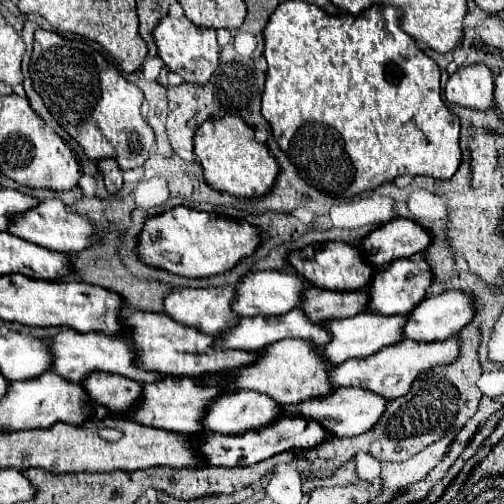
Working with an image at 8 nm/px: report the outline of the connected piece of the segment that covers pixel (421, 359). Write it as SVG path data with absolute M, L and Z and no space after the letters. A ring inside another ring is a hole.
M455 338L443 340L443 342L413 342L403 340L399 346L387 346L387 350L379 350L379 354L373 354L371 358L351 358L335 368L329 370L329 382L333 388L343 386L355 386L363 390L371 390L373 394L383 394L383 398L393 400L409 392L411 382L417 378L419 372L429 370L433 366L449 364L459 354L459 342Z

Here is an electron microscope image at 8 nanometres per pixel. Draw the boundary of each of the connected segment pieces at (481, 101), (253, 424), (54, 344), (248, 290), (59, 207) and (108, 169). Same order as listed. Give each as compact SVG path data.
M485 64L461 66L445 86L445 98L451 104L489 110L493 106L493 74Z
M227 392L207 404L203 428L221 434L241 434L277 420L279 404L259 392Z
M63 330L57 336L53 336L49 340L49 352L53 356L51 360L51 372L59 374L61 378L67 378L67 382L81 382L87 374L91 372L115 372L115 374L123 374L131 380L137 380L141 384L151 384L159 380L159 374L155 372L143 372L137 370L133 366L133 352L131 346L127 342L123 342L123 338L111 338L111 336L103 336L97 332L87 332L81 334L77 330Z
M249 272L241 276L241 280L235 286L235 300L233 300L233 312L239 316L277 316L293 310L299 304L301 292L305 288L305 282L297 274L287 272Z
M41 200L39 206L33 206L27 214L19 214L19 218L11 218L11 226L7 226L7 232L17 234L23 240L29 240L47 250L71 254L89 246L89 236L93 232L93 226L85 216L71 212L61 200Z
M105 158L105 160L101 160L97 166L99 166L99 172L101 172L101 176L103 176L103 182L105 182L107 192L109 192L109 194L119 192L119 190L121 190L121 184L123 184L123 180L121 180L123 172L119 170L117 162L115 162L113 158Z

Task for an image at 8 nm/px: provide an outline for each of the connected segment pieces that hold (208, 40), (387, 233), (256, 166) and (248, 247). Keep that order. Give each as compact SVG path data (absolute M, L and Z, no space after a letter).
M185 16L161 18L159 24L153 28L153 40L157 46L157 54L165 62L165 66L171 72L179 74L189 84L197 84L197 86L207 84L211 74L219 66L219 44L215 40L215 30L213 28L199 28L199 26L191 24Z
M393 218L361 238L359 248L363 250L367 264L383 268L393 260L423 252L429 242L431 240L425 228L405 218Z
M239 116L203 122L195 132L195 156L203 168L205 182L213 190L241 198L259 198L269 194L275 176L279 174L279 166L267 146L255 140L253 128L249 128Z
M175 206L145 220L141 232L137 234L135 250L139 260L149 268L167 270L185 278L207 278L231 270L241 258L253 254L259 242L257 228L247 222Z

